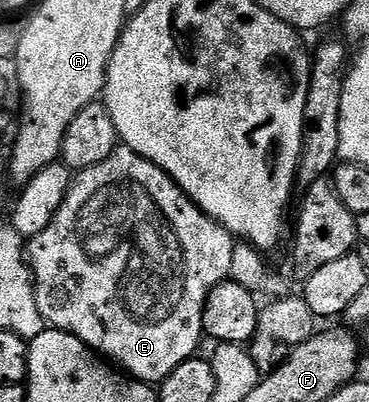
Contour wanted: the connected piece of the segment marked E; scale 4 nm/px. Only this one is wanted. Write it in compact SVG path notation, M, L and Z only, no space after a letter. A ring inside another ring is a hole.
M119 145L108 159L78 172L72 178L65 201L61 205L61 209L57 209L53 221L49 221L49 225L45 229L41 229L41 233L26 240L25 258L31 268L31 278L35 283L37 309L41 313L44 324L50 325L56 331L68 331L90 350L102 356L104 360L110 361L112 364L120 363L120 365L115 365L122 368L132 380L148 385L158 385L163 382L165 377L169 377L169 373L173 373L173 369L177 369L177 365L192 358L198 352L195 350L198 349L199 342L204 342L203 310L205 301L212 289L228 278L235 244L236 240L233 236L200 210L195 202L160 167L153 165L145 157L133 153L128 147Z

